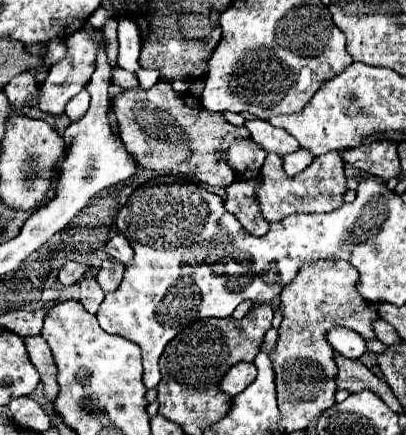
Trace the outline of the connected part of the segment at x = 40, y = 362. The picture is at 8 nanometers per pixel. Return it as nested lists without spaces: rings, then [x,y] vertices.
[[[40,335],[26,337],[24,343],[26,343],[26,349],[30,353],[32,365],[38,369],[38,373],[42,377],[42,387],[44,387],[42,397],[50,407],[54,407],[56,393],[60,391],[60,387],[58,387],[58,381],[56,381],[56,363],[52,361],[52,351]]]

